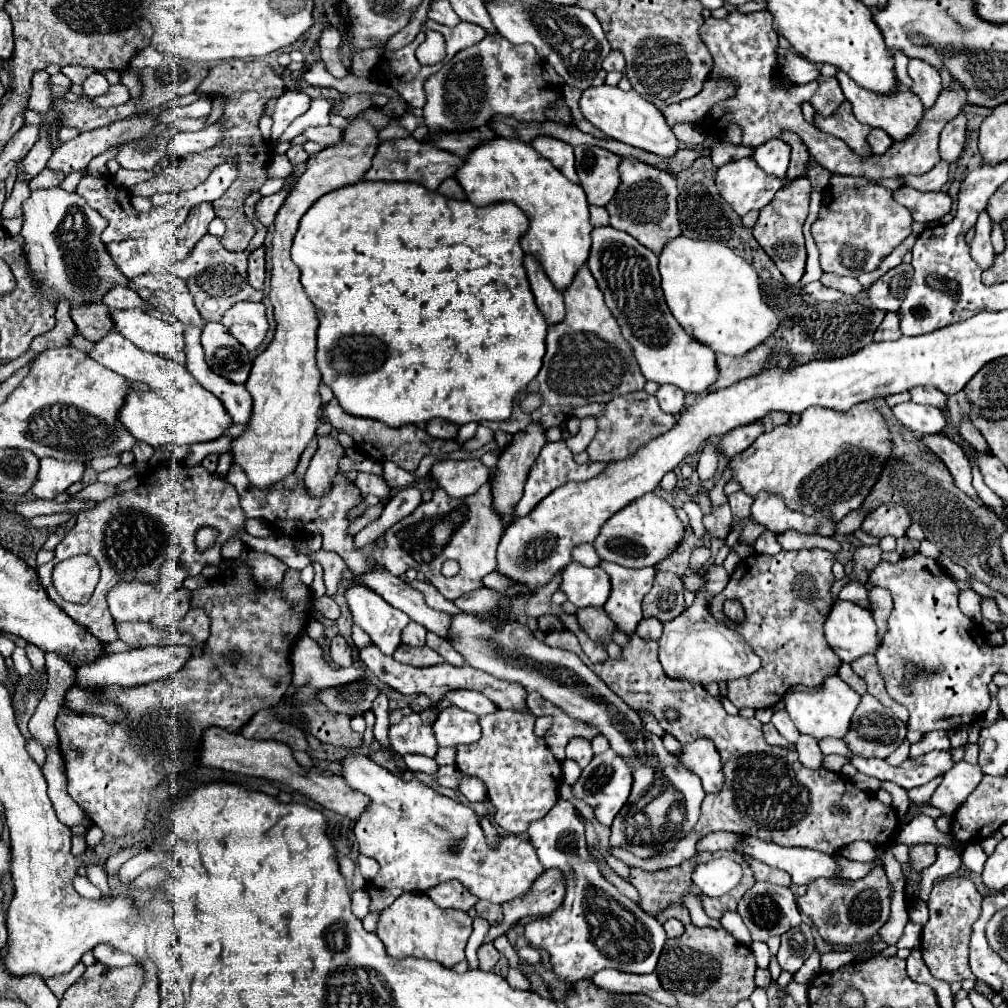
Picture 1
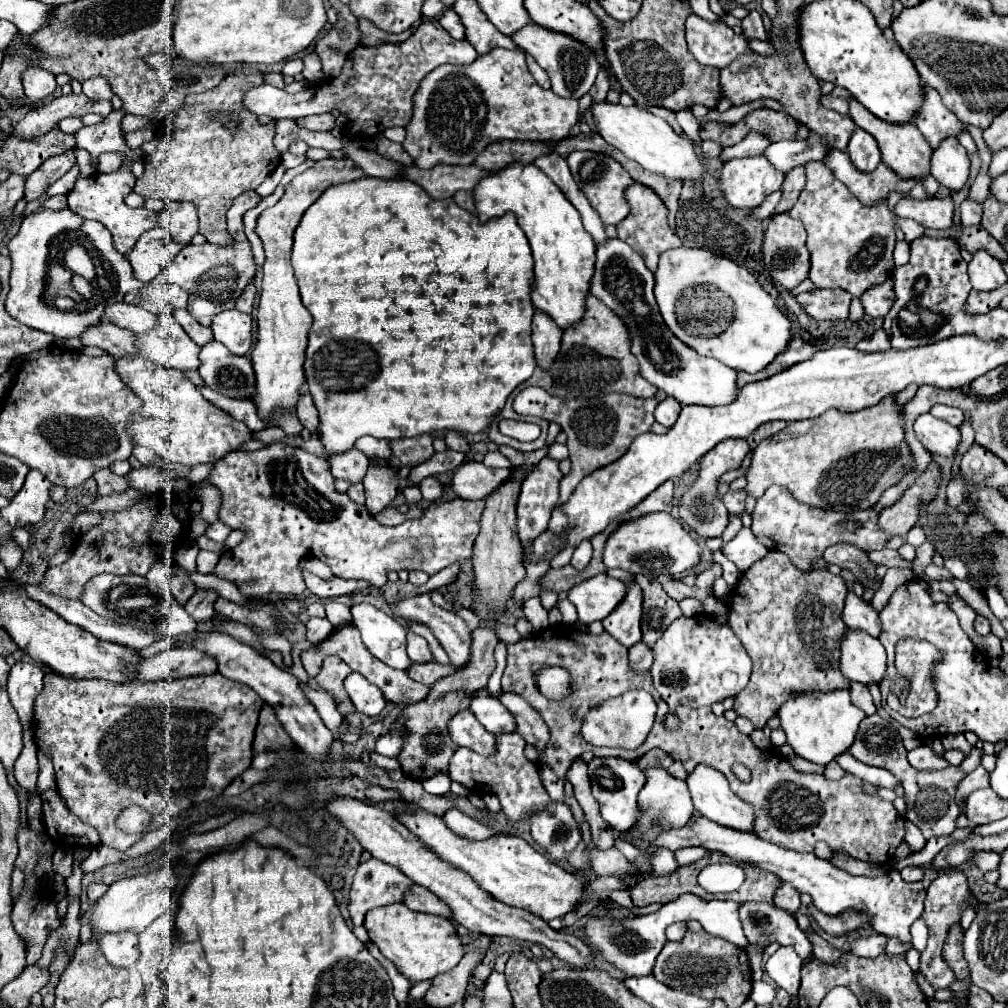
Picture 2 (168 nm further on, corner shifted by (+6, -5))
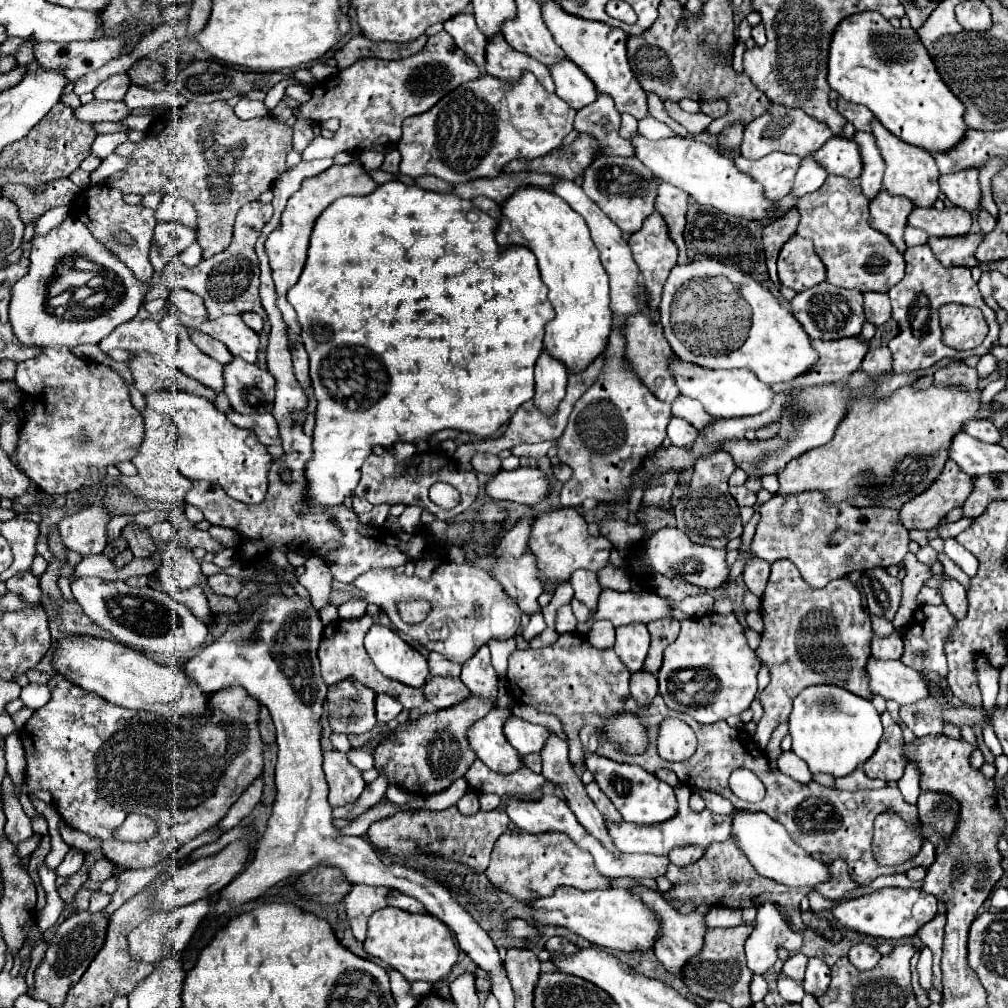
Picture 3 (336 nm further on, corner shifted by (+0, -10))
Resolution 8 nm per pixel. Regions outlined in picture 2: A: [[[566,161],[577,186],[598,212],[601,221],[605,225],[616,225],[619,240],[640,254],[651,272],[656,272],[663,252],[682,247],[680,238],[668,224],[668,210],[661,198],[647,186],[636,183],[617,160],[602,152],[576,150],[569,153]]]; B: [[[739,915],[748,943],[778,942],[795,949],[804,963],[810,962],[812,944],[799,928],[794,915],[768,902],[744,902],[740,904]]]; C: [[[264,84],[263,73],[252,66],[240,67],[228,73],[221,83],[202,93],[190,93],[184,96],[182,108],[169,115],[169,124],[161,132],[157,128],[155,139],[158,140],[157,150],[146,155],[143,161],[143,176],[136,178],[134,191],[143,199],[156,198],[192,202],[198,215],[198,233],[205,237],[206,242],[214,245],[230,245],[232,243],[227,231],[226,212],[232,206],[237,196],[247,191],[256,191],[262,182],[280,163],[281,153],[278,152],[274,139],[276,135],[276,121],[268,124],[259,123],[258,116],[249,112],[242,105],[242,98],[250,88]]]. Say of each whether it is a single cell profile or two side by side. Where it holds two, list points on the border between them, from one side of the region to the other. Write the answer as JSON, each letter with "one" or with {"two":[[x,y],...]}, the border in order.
{"A":{"two":[[635,183],[624,192],[629,212],[619,223],[615,224]]},"B":"one","C":"one"}

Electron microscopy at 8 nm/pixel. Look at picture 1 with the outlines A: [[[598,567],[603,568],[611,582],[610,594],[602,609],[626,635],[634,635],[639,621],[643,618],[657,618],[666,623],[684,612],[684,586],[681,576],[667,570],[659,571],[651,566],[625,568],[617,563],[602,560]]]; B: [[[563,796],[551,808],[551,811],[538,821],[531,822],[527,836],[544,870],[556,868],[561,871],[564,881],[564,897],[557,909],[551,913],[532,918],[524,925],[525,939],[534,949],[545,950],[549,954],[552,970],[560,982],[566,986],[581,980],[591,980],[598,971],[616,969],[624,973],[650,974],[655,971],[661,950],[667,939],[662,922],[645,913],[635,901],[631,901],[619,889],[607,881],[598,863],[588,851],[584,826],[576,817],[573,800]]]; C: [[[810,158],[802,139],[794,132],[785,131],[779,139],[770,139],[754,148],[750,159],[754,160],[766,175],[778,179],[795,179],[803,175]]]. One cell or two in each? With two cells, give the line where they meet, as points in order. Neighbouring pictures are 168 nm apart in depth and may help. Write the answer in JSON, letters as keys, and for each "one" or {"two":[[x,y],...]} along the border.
{"A":{"two":[[656,569],[653,584],[642,598],[641,611],[644,617]]},"B":"one","C":{"two":[[779,138],[790,147],[789,163],[785,171],[786,177]]}}

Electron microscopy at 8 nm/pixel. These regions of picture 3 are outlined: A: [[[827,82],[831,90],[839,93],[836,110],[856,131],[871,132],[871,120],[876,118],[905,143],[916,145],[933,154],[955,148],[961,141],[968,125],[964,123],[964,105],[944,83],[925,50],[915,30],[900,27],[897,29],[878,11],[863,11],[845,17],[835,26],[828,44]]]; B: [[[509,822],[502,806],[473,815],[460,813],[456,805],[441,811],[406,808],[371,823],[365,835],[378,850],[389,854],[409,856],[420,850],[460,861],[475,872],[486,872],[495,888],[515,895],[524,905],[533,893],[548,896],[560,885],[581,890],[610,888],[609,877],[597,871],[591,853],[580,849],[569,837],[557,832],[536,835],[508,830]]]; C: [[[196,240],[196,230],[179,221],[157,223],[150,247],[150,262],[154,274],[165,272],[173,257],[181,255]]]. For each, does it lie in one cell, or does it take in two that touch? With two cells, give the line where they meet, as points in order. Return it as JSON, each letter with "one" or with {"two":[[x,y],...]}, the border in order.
{"A":{"two":[[840,97],[862,104],[874,117]]},"B":{"two":[[507,831],[503,832],[493,843],[486,871]]},"C":"one"}

